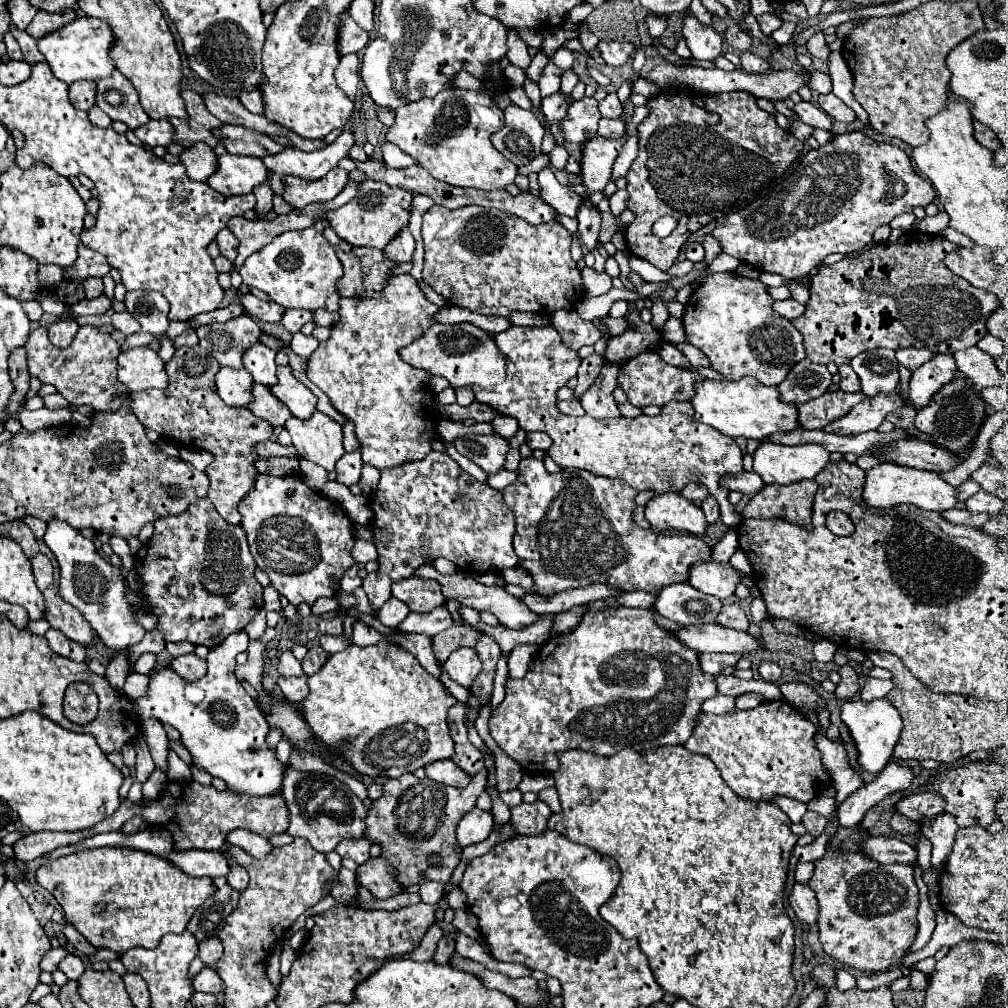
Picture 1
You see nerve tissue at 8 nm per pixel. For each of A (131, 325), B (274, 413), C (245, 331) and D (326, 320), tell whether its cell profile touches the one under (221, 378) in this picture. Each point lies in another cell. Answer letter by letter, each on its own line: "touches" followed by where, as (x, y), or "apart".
A: apart
B: touches (251, 395)
C: touches (231, 366)
D: apart

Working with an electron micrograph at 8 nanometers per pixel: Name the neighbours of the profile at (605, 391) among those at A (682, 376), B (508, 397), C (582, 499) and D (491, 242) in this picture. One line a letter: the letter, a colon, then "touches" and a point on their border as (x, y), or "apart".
A: touches (618, 375)
B: touches (601, 418)
C: apart
D: apart

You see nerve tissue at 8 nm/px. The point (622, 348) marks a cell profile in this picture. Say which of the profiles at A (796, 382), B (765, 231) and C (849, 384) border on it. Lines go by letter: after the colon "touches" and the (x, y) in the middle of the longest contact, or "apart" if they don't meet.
A: apart
B: apart
C: apart

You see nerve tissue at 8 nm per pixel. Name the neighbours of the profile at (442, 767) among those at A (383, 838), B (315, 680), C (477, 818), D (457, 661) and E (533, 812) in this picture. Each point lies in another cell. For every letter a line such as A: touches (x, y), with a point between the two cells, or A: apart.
A: touches (448, 784)
B: touches (436, 760)
C: apart
D: apart
E: apart

